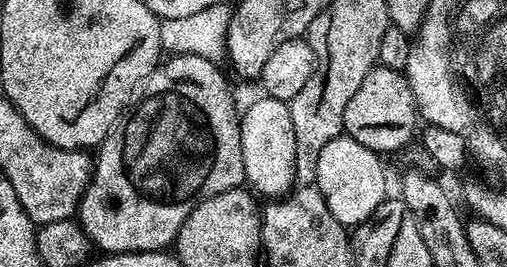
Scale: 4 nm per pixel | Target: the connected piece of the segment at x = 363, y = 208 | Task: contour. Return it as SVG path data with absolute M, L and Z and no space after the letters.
M347 136L330 140L330 144L326 144L326 148L322 148L322 153L318 155L316 183L326 200L326 208L330 208L334 220L338 220L344 227L359 226L378 204L385 202L389 193L388 178L384 175L384 166L380 160L379 153Z

